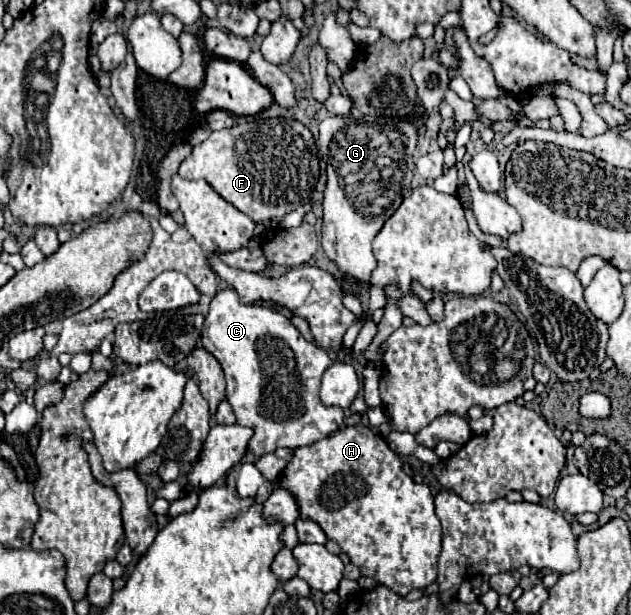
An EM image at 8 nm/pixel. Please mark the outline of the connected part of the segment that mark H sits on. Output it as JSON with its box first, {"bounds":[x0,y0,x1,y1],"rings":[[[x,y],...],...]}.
{"bounds":[277,426,441,598],"rings":[[[345,426],[329,438],[295,448],[293,460],[277,484],[289,488],[299,502],[301,518],[317,522],[329,540],[335,540],[363,576],[387,586],[405,598],[415,588],[425,588],[437,580],[437,558],[441,554],[441,524],[435,516],[433,496],[427,484],[417,484],[401,468],[401,458],[389,444],[367,426]]]}

